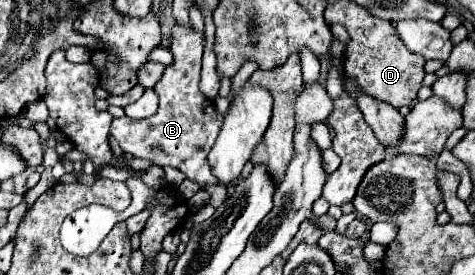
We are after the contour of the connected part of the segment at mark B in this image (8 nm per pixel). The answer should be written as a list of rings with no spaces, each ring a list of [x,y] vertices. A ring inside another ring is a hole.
[[[176,23],[172,27],[170,53],[174,57],[172,65],[164,69],[162,79],[154,85],[156,95],[160,97],[158,113],[146,119],[120,117],[110,125],[110,135],[118,141],[124,153],[130,153],[140,159],[152,161],[158,167],[176,167],[188,179],[196,181],[200,187],[214,185],[216,179],[208,167],[208,151],[212,149],[218,131],[226,113],[220,113],[212,99],[200,91],[200,63],[204,51],[204,33],[194,27],[184,27]]]

